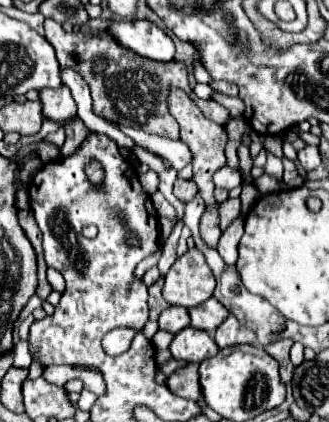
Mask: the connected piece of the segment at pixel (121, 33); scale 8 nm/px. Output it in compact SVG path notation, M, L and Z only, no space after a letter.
M124 21L114 23L108 29L118 43L128 47L130 51L154 59L154 61L172 61L174 59L174 43L164 31L160 31L150 21Z

